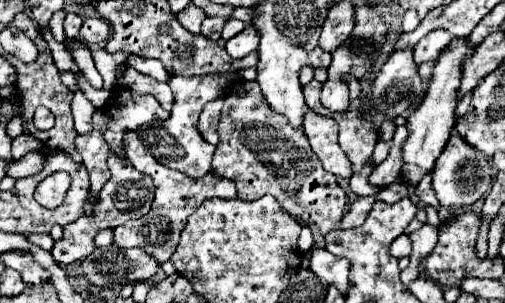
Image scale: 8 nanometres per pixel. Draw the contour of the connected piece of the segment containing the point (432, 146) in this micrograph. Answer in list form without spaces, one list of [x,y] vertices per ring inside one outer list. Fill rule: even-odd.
[[[452,39],[448,49],[440,55],[440,59],[434,65],[434,75],[430,79],[430,87],[426,91],[424,101],[420,103],[420,107],[408,117],[408,129],[412,129],[416,133],[416,139],[410,143],[404,143],[402,153],[404,153],[404,167],[402,167],[402,179],[414,189],[416,183],[420,183],[420,179],[432,171],[434,161],[438,159],[438,155],[442,153],[452,127],[454,127],[454,95],[456,95],[456,87],[460,87],[460,63],[464,59],[464,55],[472,53],[472,45],[468,45],[468,39]]]

